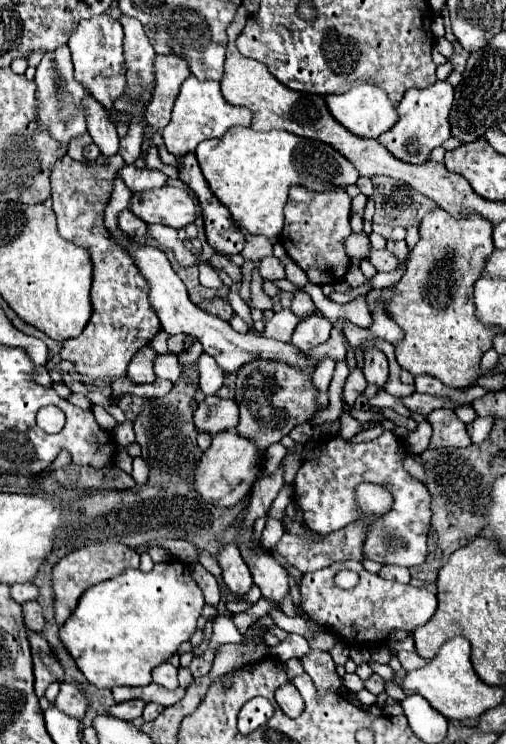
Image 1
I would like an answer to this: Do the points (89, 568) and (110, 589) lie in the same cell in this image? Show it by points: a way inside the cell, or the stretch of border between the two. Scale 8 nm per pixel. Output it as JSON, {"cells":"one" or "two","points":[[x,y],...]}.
{"cells":"two","points":[[75,610],[79,598],[89,588],[105,582],[105,580],[116,578],[124,574],[125,570],[139,569]]}

